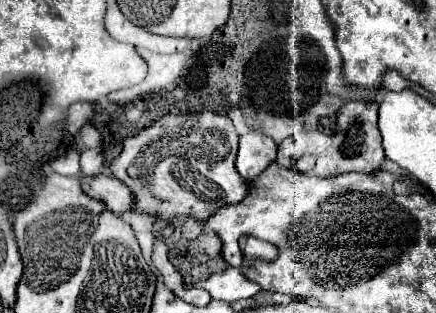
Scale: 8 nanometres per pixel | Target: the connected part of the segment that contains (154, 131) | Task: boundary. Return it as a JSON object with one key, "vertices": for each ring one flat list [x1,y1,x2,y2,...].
{"vertices":[[211,110,165,114,149,128,125,138,123,152,111,160,111,174,133,190,135,210,163,220,191,214,207,220,217,208,247,196,247,182,235,170,239,134,227,114]]}

